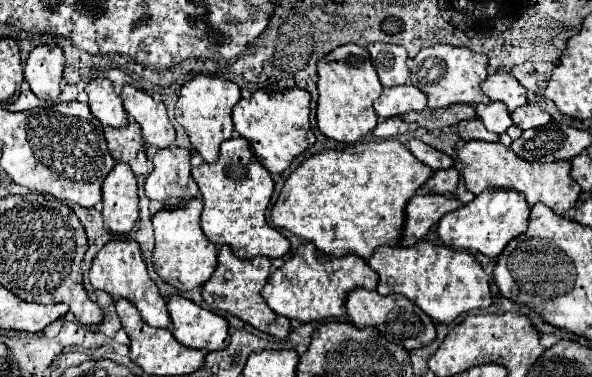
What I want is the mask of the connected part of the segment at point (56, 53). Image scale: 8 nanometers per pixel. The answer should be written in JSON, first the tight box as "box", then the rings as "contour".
{"box":[25,46,65,102],"contour":[[[37,46],[25,62],[25,80],[39,100],[53,102],[61,94],[65,56],[59,46]]]}

